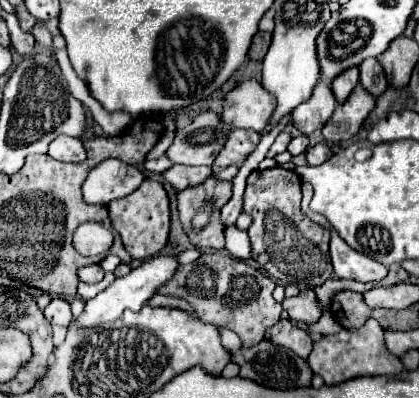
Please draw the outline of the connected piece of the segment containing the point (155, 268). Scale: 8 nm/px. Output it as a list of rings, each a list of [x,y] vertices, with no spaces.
[[[159,254],[159,256],[153,256],[151,260],[145,260],[139,268],[131,270],[127,276],[123,278],[117,278],[111,286],[107,286],[103,292],[99,292],[95,298],[87,300],[85,302],[85,310],[81,312],[81,316],[75,320],[77,328],[97,328],[99,324],[107,324],[107,322],[115,322],[125,308],[133,310],[133,312],[139,312],[141,306],[155,294],[155,290],[159,286],[163,286],[167,280],[171,280],[171,276],[175,274],[177,270],[177,260],[175,256],[165,256],[165,254]]]

